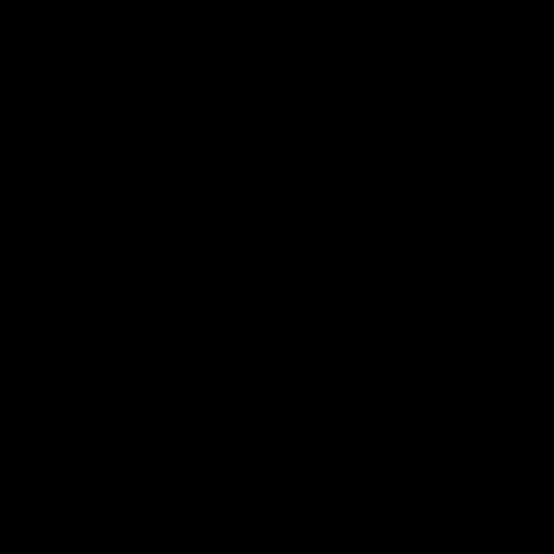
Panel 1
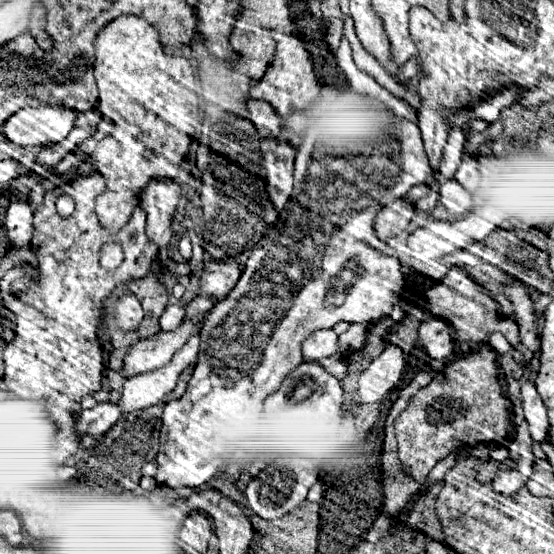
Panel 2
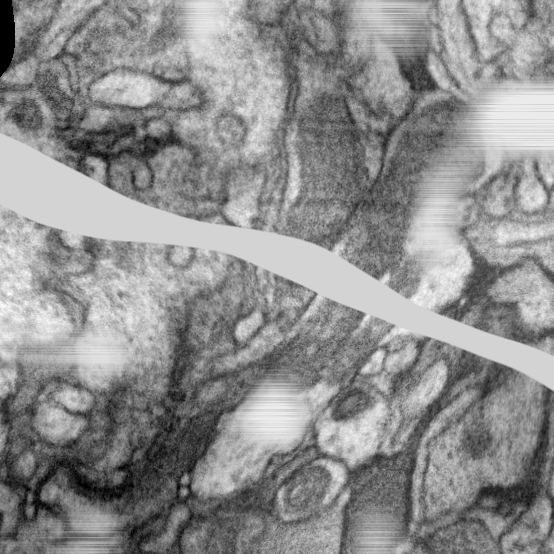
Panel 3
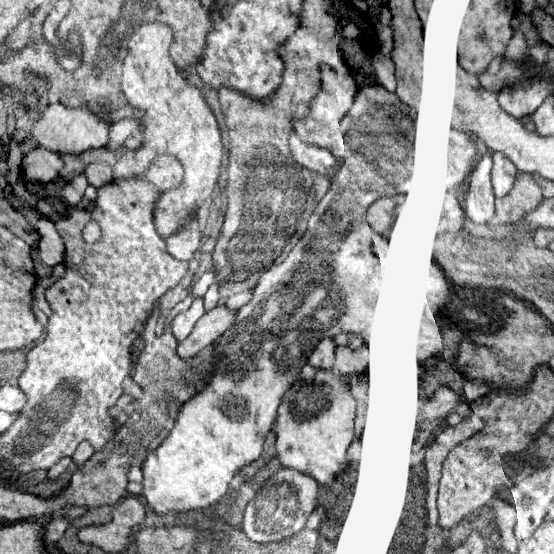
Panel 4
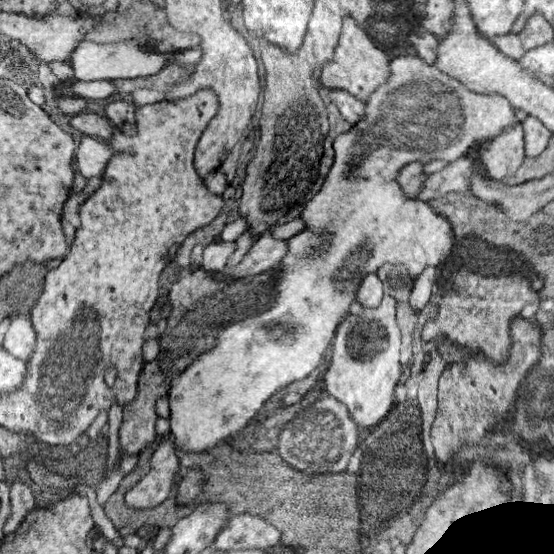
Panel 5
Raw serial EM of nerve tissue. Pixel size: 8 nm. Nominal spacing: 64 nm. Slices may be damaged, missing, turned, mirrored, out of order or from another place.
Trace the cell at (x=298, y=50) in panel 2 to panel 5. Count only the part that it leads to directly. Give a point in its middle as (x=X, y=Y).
(x=359, y=67)

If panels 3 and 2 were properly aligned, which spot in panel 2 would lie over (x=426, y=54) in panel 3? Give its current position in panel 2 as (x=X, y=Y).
(x=340, y=45)

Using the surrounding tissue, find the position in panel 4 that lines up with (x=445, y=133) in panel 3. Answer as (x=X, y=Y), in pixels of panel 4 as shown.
(x=384, y=133)

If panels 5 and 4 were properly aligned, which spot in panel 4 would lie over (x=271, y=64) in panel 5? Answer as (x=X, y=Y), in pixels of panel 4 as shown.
(x=237, y=132)

